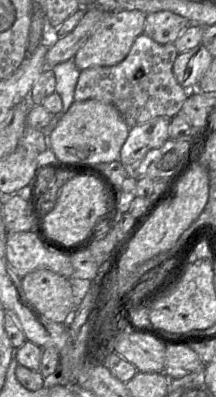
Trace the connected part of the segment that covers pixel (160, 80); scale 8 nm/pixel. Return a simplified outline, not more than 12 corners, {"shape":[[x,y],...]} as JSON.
{"shape":[[145,34],[115,66],[81,70],[75,101],[114,106],[129,128],[178,115],[179,55]]}

